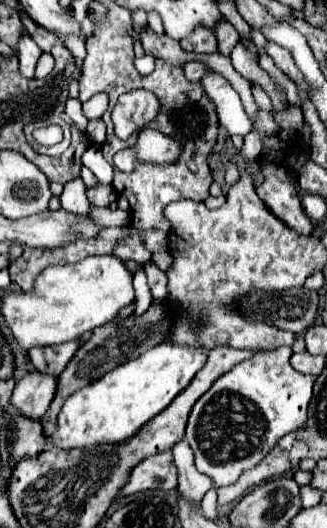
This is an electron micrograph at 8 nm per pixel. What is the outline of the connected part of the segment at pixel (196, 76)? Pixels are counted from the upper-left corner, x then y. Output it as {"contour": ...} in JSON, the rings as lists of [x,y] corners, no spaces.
{"contour":[[[188,62],[184,70],[186,70],[186,78],[190,78],[194,82],[202,80],[206,72],[212,72],[212,68],[208,64],[204,64],[204,62]]]}

